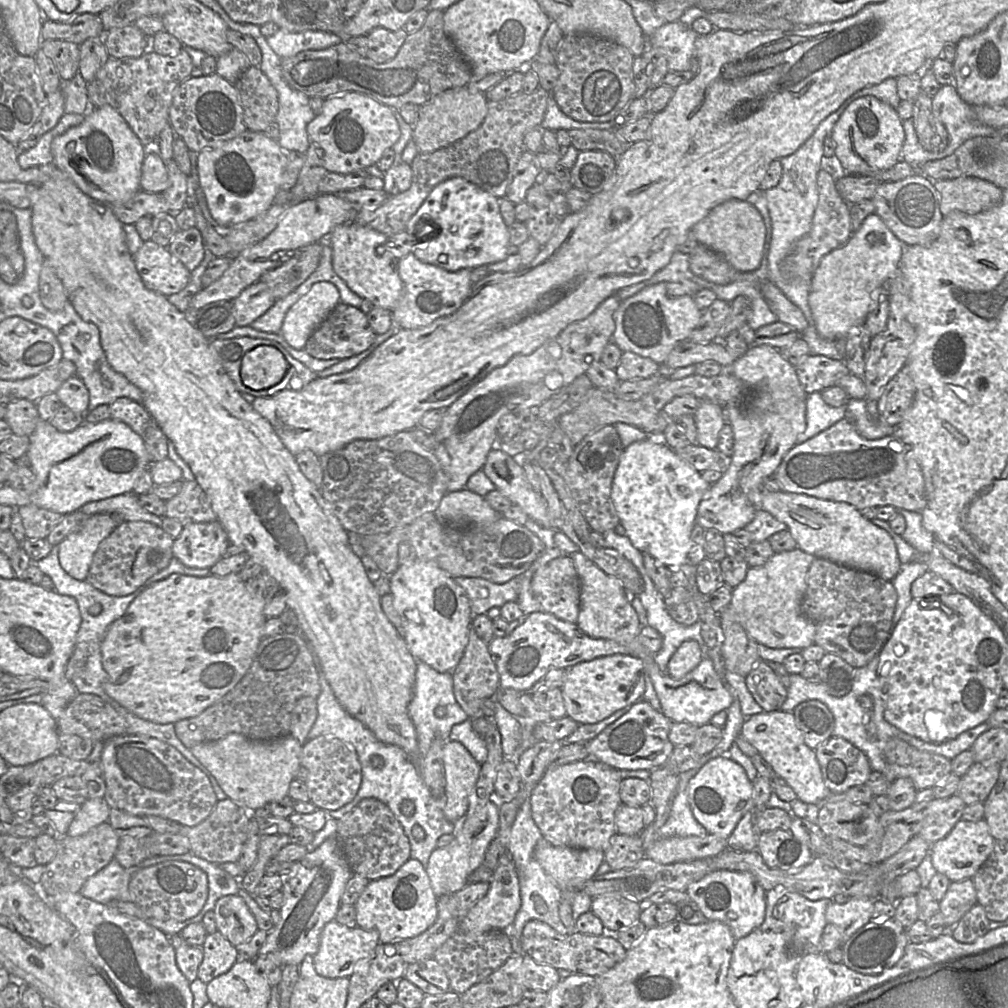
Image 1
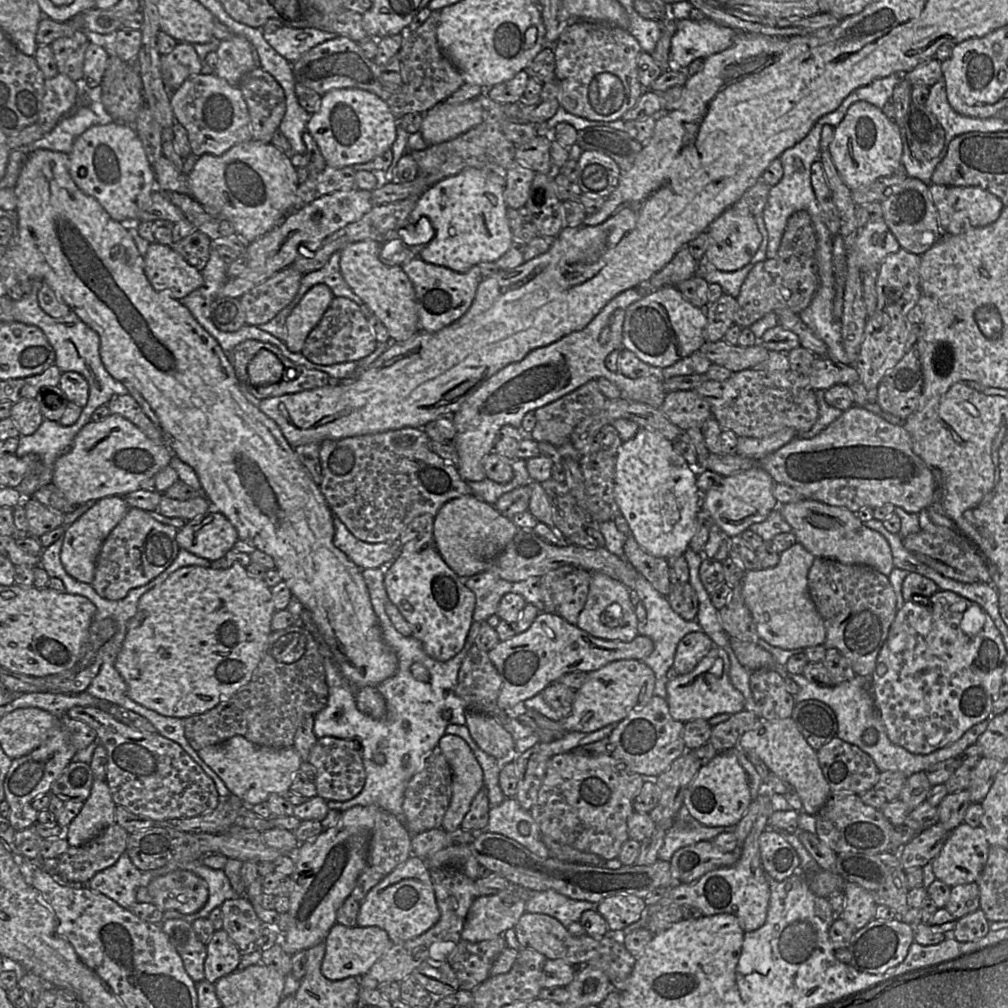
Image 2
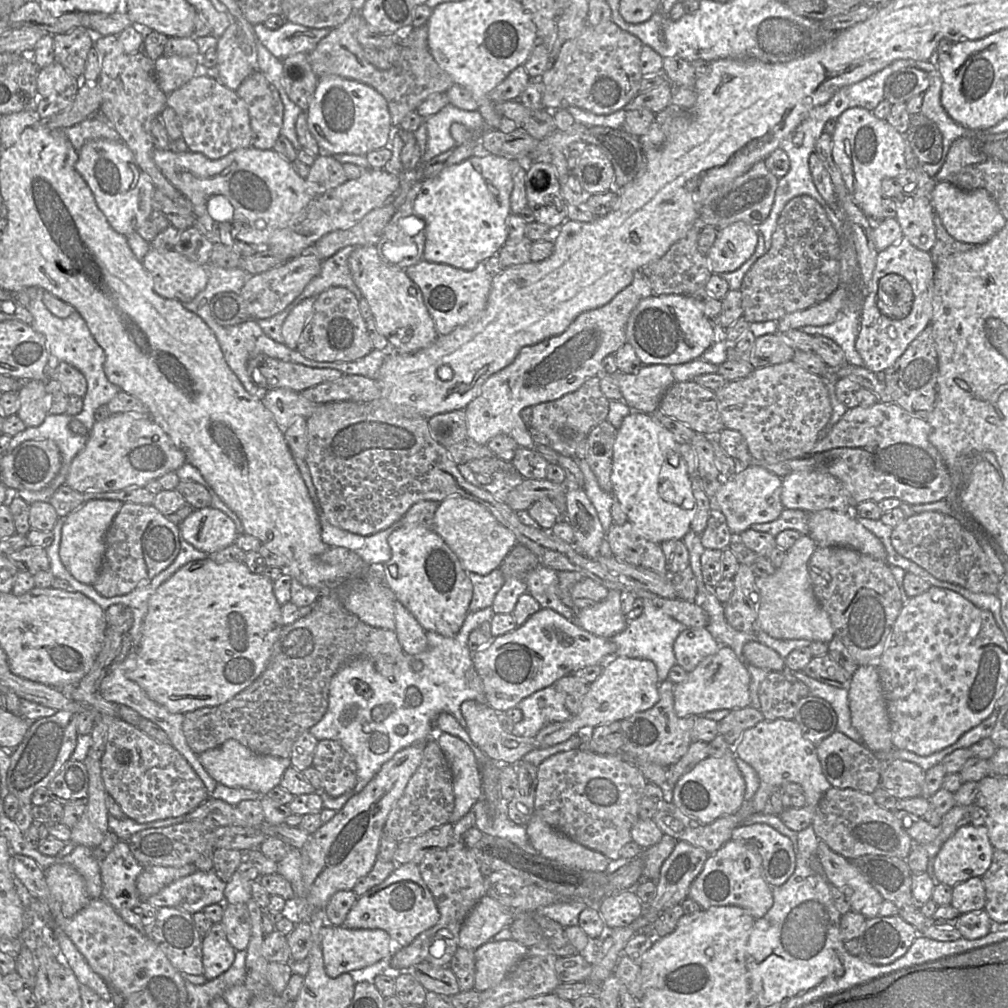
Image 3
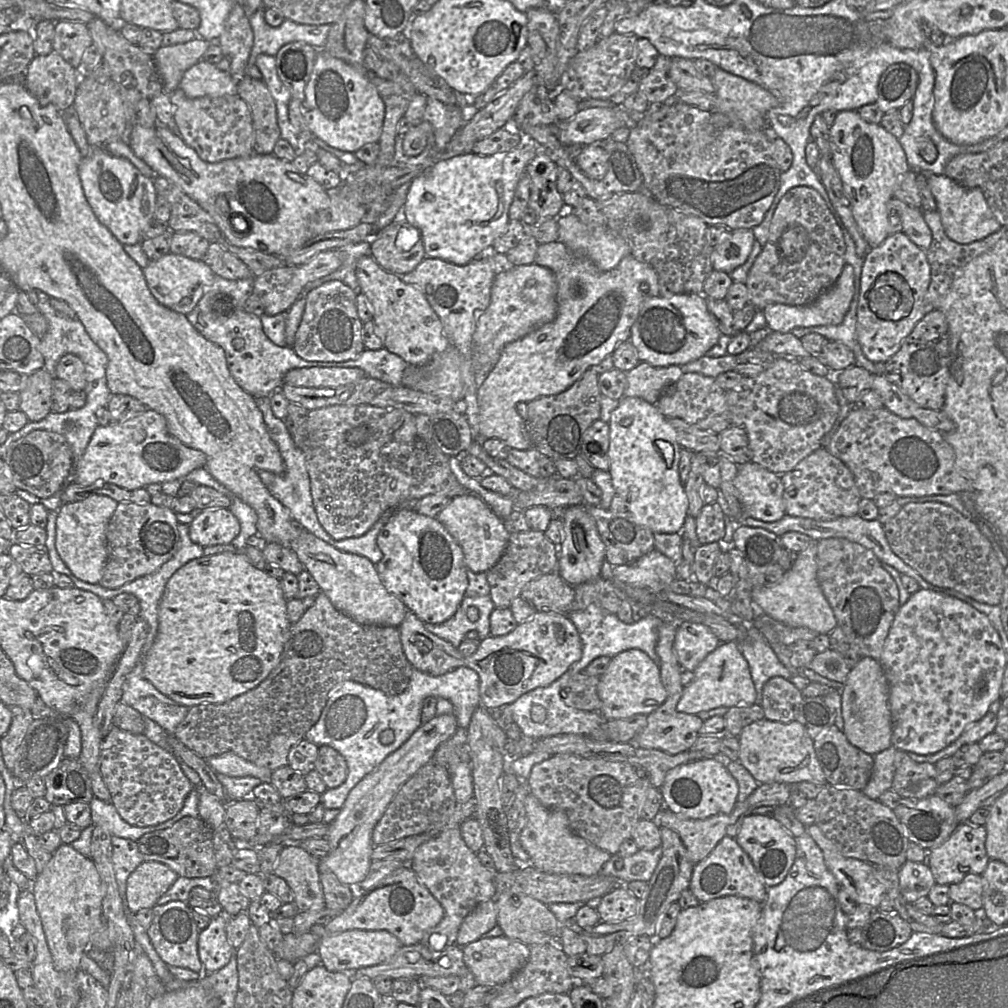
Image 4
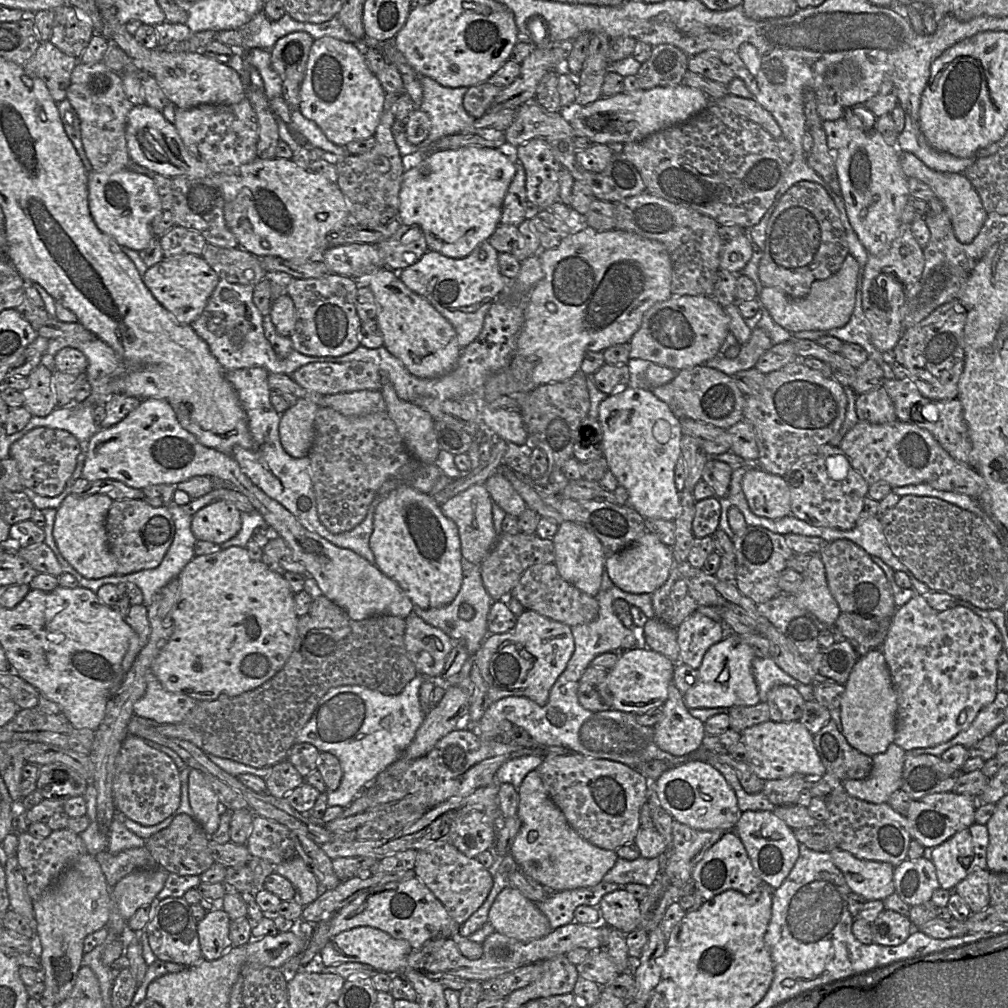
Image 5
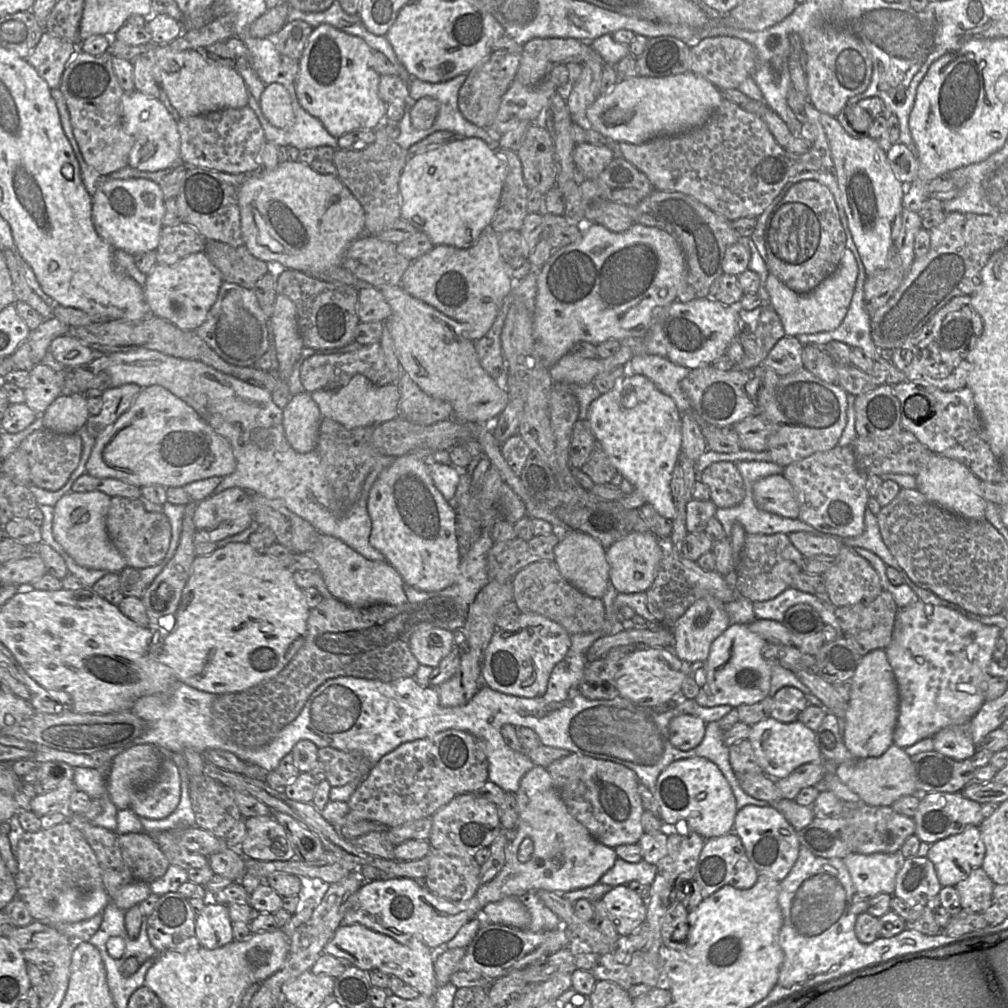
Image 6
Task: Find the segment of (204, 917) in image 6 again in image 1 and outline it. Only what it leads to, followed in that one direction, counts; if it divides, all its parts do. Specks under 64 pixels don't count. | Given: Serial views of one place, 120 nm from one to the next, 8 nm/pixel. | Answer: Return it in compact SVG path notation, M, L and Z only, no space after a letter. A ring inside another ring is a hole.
M219 931L208 934L201 948L204 956L198 978L205 984L228 972L239 959L237 948Z

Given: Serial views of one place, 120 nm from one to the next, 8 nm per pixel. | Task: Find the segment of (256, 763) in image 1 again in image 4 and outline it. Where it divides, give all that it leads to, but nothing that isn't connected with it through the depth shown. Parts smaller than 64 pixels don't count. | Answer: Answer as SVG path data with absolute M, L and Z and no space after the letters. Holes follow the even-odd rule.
M225 752L209 757L206 760L215 773L221 773L230 777L252 776L260 779L262 782L270 782L272 775L271 769L257 766L233 752Z

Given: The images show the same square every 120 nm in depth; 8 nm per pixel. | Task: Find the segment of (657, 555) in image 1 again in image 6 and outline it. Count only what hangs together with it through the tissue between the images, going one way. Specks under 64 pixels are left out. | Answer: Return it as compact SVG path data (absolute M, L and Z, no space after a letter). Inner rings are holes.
M629 361L623 365L625 377L590 404L587 420L597 444L618 473L634 486L659 515L673 520L676 505L670 482L681 455L681 413L674 400L661 392L650 379L629 373L630 364Z

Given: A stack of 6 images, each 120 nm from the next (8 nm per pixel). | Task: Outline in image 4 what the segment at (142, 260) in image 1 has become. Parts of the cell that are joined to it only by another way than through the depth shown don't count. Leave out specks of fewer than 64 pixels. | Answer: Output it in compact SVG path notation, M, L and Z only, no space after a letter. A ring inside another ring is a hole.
M168 253L143 269L147 286L155 299L172 311L187 315L214 283L215 274L203 260Z

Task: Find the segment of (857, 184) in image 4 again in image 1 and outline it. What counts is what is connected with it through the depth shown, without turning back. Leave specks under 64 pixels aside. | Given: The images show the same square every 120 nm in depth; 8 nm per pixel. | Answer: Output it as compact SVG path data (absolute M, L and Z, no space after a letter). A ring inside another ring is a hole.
M873 96L852 101L830 136L835 143L835 164L848 175L872 175L891 169L899 161L905 141L903 120L896 109Z

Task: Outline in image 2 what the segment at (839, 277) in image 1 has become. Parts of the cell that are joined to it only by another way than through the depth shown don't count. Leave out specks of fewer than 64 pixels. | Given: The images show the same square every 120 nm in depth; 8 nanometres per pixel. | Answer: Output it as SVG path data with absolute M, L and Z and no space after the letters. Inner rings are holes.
M884 221L871 222L860 229L855 245L847 255L848 268L879 269L885 258L901 246Z

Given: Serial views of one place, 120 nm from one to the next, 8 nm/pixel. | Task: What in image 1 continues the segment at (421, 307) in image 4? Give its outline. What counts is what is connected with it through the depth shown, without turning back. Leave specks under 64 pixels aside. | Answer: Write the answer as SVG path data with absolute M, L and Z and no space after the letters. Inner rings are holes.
M350 222L335 227L322 242L328 242L331 246L333 269L354 293L369 300L374 307L392 311L403 292L398 271L399 259L388 249L382 255L376 252L379 246L386 245L388 238L372 228Z

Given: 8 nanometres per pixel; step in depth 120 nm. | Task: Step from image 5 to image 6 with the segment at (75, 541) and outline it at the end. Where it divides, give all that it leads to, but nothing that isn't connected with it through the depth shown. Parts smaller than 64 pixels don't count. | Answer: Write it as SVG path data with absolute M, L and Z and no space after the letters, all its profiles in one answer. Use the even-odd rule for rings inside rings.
M101 491L69 492L54 506L52 532L54 539L80 566L107 572L121 572L127 563L111 542L106 531L106 516L110 499Z

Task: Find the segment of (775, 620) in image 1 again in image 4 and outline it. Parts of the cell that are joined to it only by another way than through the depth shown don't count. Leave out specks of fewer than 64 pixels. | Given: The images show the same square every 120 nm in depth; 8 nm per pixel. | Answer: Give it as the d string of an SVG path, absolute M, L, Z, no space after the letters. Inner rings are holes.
M812 540L806 549L797 554L793 566L785 571L779 581L753 588L752 599L763 613L787 626L804 627L829 635L837 626L837 620L817 579L817 550L818 541Z

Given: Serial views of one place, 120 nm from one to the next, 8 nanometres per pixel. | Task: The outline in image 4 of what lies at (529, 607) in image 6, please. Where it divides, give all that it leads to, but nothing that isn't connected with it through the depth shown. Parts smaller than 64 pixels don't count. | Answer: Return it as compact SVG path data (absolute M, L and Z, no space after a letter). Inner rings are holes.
M553 571L528 582L520 596L537 611L568 615L574 601L575 590L557 571Z

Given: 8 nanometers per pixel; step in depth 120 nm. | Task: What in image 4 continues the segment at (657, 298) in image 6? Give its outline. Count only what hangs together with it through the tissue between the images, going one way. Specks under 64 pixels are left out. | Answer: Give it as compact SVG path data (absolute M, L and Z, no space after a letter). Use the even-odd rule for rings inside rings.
M554 241L538 245L534 263L550 269L555 276L556 318L507 344L477 391L481 439L500 439L518 450L530 449L532 445L525 421L516 411L516 404L559 394L568 389L592 366L611 356L618 344L630 340L632 325L643 303L650 297L660 296L657 272L649 264L638 261L632 254L625 256L616 268L602 271L590 259L573 253L562 242Z

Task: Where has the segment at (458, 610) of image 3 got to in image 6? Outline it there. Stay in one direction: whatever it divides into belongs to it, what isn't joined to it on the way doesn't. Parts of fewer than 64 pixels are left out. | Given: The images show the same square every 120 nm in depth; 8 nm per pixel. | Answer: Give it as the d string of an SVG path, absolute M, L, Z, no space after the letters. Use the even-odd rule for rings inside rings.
M408 453L395 458L392 464L378 475L367 499L367 511L371 519L370 546L384 555L386 562L396 569L406 585L425 592L440 591L454 584L458 577L458 567L461 560L459 543L456 537L456 512L435 487L430 475L429 464L430 461L421 459L414 453Z

